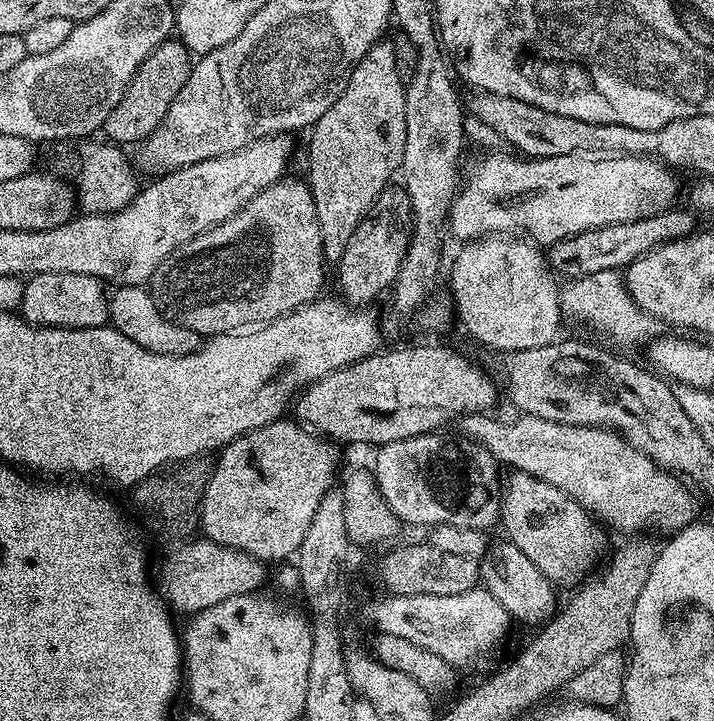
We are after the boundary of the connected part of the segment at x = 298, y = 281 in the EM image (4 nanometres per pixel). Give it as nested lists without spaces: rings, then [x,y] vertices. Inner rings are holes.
[[[288,179],[277,180],[250,198],[238,214],[198,234],[159,264],[152,275],[150,291],[164,317],[176,324],[184,324],[197,337],[207,338],[264,324],[304,304],[311,304],[321,295],[326,261],[314,198],[303,179]]]

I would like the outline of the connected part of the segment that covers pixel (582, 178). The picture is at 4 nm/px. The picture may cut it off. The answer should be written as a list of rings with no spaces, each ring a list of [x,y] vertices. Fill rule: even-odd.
[[[484,154],[481,157],[477,164],[469,166],[465,176],[463,173],[462,183],[448,209],[447,227],[451,235],[453,232],[460,242],[471,242],[493,234],[523,234],[537,245],[551,246],[568,236],[594,230],[596,227],[650,218],[671,209],[677,203],[677,173],[669,165],[650,156],[521,158],[516,154]]]

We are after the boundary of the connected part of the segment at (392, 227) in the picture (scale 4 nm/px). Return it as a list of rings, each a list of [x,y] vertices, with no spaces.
[[[389,186],[372,203],[372,209],[362,218],[354,230],[346,250],[342,254],[340,271],[340,292],[347,303],[353,306],[368,306],[384,292],[387,293],[396,283],[396,275],[404,261],[410,239],[412,223],[412,205],[408,203],[408,194],[400,186]]]

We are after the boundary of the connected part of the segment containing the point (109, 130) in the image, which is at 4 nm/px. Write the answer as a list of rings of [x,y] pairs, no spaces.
[[[163,40],[146,58],[146,62],[138,66],[118,106],[110,110],[102,129],[103,135],[119,146],[136,146],[143,142],[160,125],[162,118],[166,118],[166,110],[170,110],[174,98],[178,98],[178,90],[182,90],[182,86],[186,86],[186,78],[190,78],[193,63],[193,53],[188,51],[181,40]]]

